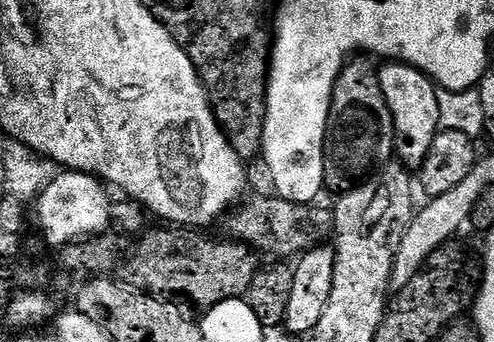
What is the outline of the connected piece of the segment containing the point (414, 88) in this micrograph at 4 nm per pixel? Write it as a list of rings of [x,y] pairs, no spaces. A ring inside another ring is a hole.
[[[389,61],[379,67],[382,96],[392,113],[392,123],[396,133],[395,157],[405,167],[418,168],[424,163],[430,144],[434,144],[438,133],[436,121],[436,91],[432,79],[412,66]]]

